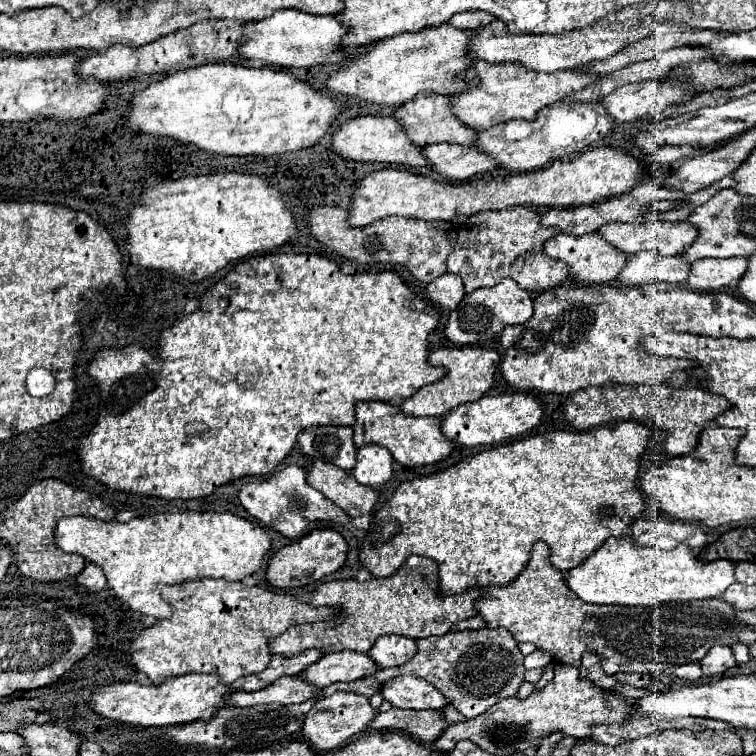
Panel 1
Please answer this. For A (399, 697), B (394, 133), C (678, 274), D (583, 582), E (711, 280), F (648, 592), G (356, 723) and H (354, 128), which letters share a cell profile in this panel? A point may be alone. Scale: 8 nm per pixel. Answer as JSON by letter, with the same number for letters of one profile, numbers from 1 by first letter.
{"A":1,"B":2,"C":3,"D":4,"E":5,"F":4,"G":6,"H":2}

